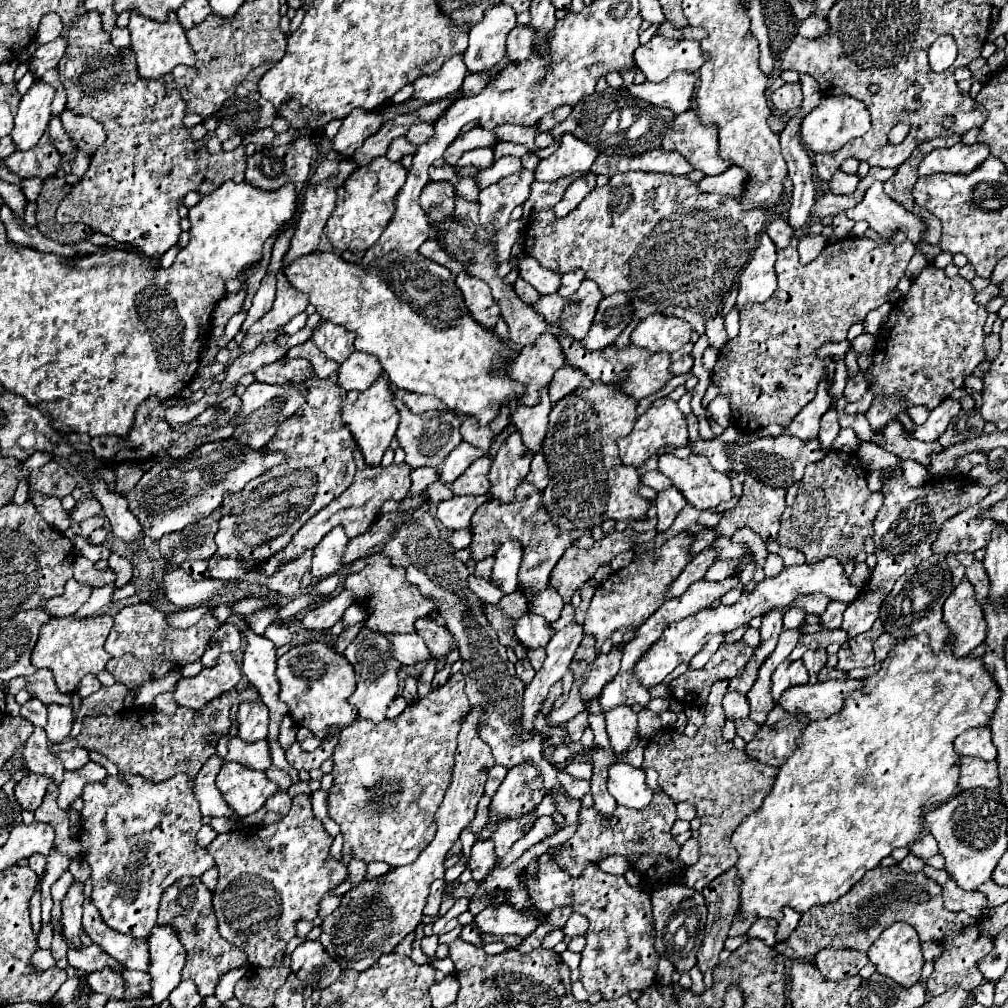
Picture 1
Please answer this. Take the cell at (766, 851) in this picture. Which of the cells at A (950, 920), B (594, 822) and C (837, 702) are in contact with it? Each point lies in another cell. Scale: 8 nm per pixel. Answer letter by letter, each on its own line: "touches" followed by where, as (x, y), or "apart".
A: touches (841, 895)
B: apart
C: touches (842, 704)

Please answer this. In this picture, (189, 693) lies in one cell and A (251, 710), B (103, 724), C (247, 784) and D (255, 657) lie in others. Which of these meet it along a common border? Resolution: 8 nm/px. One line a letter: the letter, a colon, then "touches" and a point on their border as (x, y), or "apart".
A: apart
B: touches (202, 706)
C: apart
D: touches (239, 668)

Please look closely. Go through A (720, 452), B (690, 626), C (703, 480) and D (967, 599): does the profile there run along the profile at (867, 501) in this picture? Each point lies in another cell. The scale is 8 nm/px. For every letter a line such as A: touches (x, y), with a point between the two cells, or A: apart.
A: touches (804, 470)
B: touches (827, 557)
C: apart
D: apart

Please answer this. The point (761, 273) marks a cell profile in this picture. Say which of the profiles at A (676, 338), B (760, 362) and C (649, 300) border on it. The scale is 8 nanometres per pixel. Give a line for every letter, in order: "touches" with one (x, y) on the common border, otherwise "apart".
A: apart
B: touches (774, 290)
C: touches (751, 255)

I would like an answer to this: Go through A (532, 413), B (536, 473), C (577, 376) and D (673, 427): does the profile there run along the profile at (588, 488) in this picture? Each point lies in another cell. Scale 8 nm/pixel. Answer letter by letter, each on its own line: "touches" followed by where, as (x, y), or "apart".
A: touches (547, 426)
B: touches (547, 469)
C: touches (572, 391)
D: touches (618, 450)

